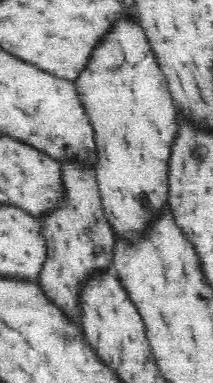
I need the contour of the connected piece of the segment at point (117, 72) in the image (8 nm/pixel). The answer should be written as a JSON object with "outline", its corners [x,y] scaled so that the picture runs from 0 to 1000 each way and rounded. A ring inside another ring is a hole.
{"outline":[[[554,65],[554,76],[535,76],[535,86],[498,97],[479,128],[441,138],[441,159],[366,201],[366,243],[460,347],[469,420],[451,436],[451,473],[469,478],[498,577],[516,582],[554,634],[592,640],[601,650],[638,645],[667,624],[695,619],[695,603],[789,546],[798,415],[808,415],[808,384],[845,342],[836,279],[817,274],[789,243],[789,217],[751,185],[751,170],[732,164],[732,149],[714,138],[695,97],[676,91],[676,76],[620,65]]]}

